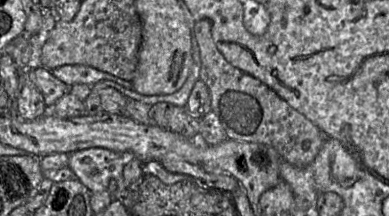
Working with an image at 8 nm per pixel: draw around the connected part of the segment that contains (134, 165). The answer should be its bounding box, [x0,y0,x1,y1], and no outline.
[68,147,143,194]

